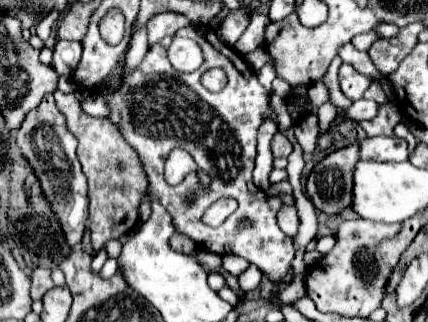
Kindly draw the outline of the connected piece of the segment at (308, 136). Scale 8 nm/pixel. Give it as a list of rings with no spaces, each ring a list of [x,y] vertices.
[[[306,115],[302,119],[304,121],[294,123],[294,133],[296,133],[296,139],[302,145],[304,153],[310,153],[310,151],[314,151],[316,139],[318,139],[318,115]]]

